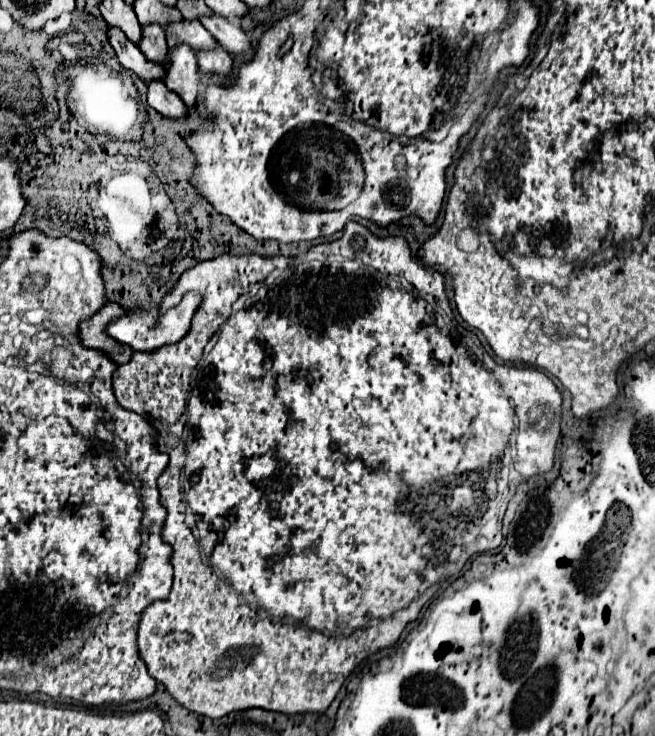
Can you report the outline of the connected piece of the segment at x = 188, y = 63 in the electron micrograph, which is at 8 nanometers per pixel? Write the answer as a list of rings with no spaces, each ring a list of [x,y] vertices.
[[[185,43],[175,45],[173,49],[167,51],[163,69],[165,69],[163,81],[167,89],[175,91],[187,107],[193,107],[195,97],[197,97],[197,83],[199,83],[197,59],[195,59],[193,49]]]

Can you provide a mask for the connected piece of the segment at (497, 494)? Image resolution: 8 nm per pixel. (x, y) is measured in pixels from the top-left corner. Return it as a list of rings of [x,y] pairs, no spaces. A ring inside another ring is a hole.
[[[357,225],[357,231],[355,231],[355,237],[353,237],[353,233],[351,233],[351,235],[349,235],[349,237],[351,237],[351,241],[349,241],[349,245],[347,245],[347,247],[349,247],[349,255],[355,255],[355,256],[356,256],[356,255],[357,255],[357,257],[361,257],[361,261],[363,261],[363,263],[365,263],[365,265],[363,265],[363,263],[361,263],[361,261],[359,261],[359,259],[345,259],[345,257],[341,257],[341,255],[339,255],[339,245],[341,245],[341,241],[333,241],[333,243],[323,243],[323,245],[315,245],[315,247],[311,247],[311,249],[309,249],[309,251],[307,251],[307,253],[303,253],[303,255],[299,255],[299,257],[293,257],[293,259],[287,259],[287,261],[283,261],[283,263],[281,263],[281,265],[279,265],[279,267],[277,267],[277,259],[267,259],[267,257],[259,257],[259,255],[245,255],[245,257],[233,257],[233,255],[221,255],[221,257],[215,257],[215,259],[209,259],[209,261],[201,261],[201,263],[197,263],[197,265],[195,265],[195,267],[191,267],[191,269],[187,269],[187,271],[185,271],[185,273],[183,273],[183,275],[181,275],[181,279],[179,279],[179,283],[177,283],[177,287],[175,287],[175,289],[173,289],[173,291],[171,291],[171,293],[169,293],[169,295],[165,295],[165,297],[163,297],[163,301],[161,301],[161,305],[163,305],[163,311],[165,311],[165,309],[171,309],[171,307],[175,307],[175,305],[177,305],[177,303],[179,303],[179,301],[181,301],[181,297],[183,297],[183,293],[187,293],[187,291],[199,291],[199,293],[201,293],[201,295],[203,295],[203,301],[201,301],[201,307],[199,307],[199,311],[197,311],[197,313],[195,313],[195,317],[193,317],[193,327],[191,327],[191,331],[189,331],[189,333],[187,333],[187,335],[185,335],[185,337],[183,337],[183,339],[181,339],[181,341],[179,341],[179,343],[175,343],[175,345],[165,345],[165,347],[161,347],[161,349],[157,349],[157,351],[153,351],[153,353],[133,353],[133,355],[131,355],[131,361],[129,361],[129,363],[125,363],[125,365],[121,365],[121,367],[117,367],[117,373],[115,373],[115,377],[113,377],[113,393],[115,393],[115,399],[117,399],[117,401],[119,401],[119,405],[121,405],[121,407],[123,407],[123,409],[127,409],[127,411],[133,411],[133,413],[139,413],[139,415],[143,415],[143,417],[145,417],[145,419],[147,419],[147,421],[149,421],[149,423],[151,423],[151,425],[153,425],[153,427],[155,427],[155,431],[157,431],[157,435],[159,435],[159,437],[157,437],[157,449],[159,449],[159,451],[165,451],[165,453],[167,453],[167,455],[169,455],[169,465],[167,465],[167,469],[165,469],[165,471],[163,471],[163,473],[161,473],[161,477],[159,477],[159,479],[157,479],[157,485],[159,485],[159,499],[161,499],[161,505],[163,505],[163,507],[165,507],[165,509],[167,509],[167,519],[165,519],[165,523],[163,523],[163,531],[161,531],[161,537],[163,537],[163,541],[165,541],[165,543],[169,543],[169,545],[171,545],[171,547],[173,547],[173,553],[175,553],[175,559],[171,559],[171,565],[173,565],[173,569],[175,569],[175,579],[173,579],[173,587],[171,587],[171,593],[169,593],[169,597],[167,597],[167,601],[157,601],[157,603],[153,603],[153,605],[151,605],[151,607],[147,607],[147,609],[143,609],[143,613],[141,613],[141,619],[139,619],[139,627],[137,627],[137,647],[139,647],[139,657],[141,657],[141,659],[143,659],[143,661],[145,661],[145,663],[147,663],[147,671],[149,671],[149,673],[151,673],[151,675],[153,675],[153,679],[155,679],[155,681],[157,681],[157,683],[161,683],[161,685],[163,685],[163,687],[165,687],[165,689],[167,689],[167,693],[169,693],[169,695],[171,695],[171,697],[173,697],[173,699],[175,699],[175,701],[179,701],[179,705],[183,705],[183,707],[185,707],[185,709],[189,709],[189,711],[193,711],[193,713],[197,713],[197,715],[203,715],[203,717],[209,717],[209,719],[221,719],[221,717],[225,717],[225,715],[229,715],[229,713],[231,713],[231,711],[243,711],[243,709],[251,709],[251,707],[259,707],[259,709],[265,709],[265,711],[277,711],[277,713],[287,713],[287,715],[295,715],[295,713],[307,713],[307,711],[315,711],[315,713],[321,713],[321,711],[325,711],[325,709],[327,709],[327,707],[329,707],[329,705],[331,705],[331,701],[333,701],[333,699],[335,699],[335,695],[337,695],[337,691],[339,691],[339,689],[341,689],[341,685],[343,685],[343,681],[345,681],[345,679],[347,679],[347,677],[349,677],[349,675],[351,675],[351,671],[353,671],[353,669],[355,669],[355,667],[357,667],[357,665],[359,665],[359,663],[361,663],[361,661],[363,661],[363,659],[365,659],[365,657],[369,657],[369,655],[371,655],[371,653],[375,653],[375,651],[379,651],[379,649],[381,649],[381,647],[389,647],[389,645],[393,645],[393,643],[395,643],[395,641],[397,641],[397,639],[399,639],[399,635],[401,635],[401,631],[403,631],[403,629],[405,629],[405,625],[407,625],[407,623],[409,623],[409,621],[415,621],[415,619],[417,619],[417,615],[419,615],[419,609],[421,609],[421,605],[423,605],[423,603],[417,603],[417,597],[415,597],[415,595],[413,595],[413,593],[419,593],[419,591],[421,591],[421,585],[423,585],[423,577],[421,577],[421,575],[423,575],[423,571],[425,571],[425,567],[427,567],[427,563],[429,563],[429,559],[431,559],[431,557],[433,557],[433,553],[435,553],[435,551],[443,551],[443,553],[455,553],[455,555],[451,555],[451,559],[447,559],[447,561],[449,561],[449,563],[451,563],[451,565],[453,565],[453,561],[455,561],[455,559],[457,559],[457,557],[459,557],[459,555],[461,555],[461,551],[463,551],[463,547],[467,547],[467,545],[469,545],[469,543],[473,543],[473,541],[475,541],[475,539],[477,539],[477,537],[479,537],[479,531],[481,531],[481,527],[483,527],[483,525],[485,525],[485,523],[487,523],[487,521],[489,521],[489,519],[491,519],[491,517],[495,517],[495,511],[493,511],[493,509],[495,509],[495,507],[497,507],[497,505],[499,505],[499,501],[501,501],[501,499],[503,499],[503,497],[505,497],[505,491],[507,491],[507,475],[509,475],[509,473],[507,473],[507,469],[505,469],[505,453],[507,453],[507,449],[509,449],[509,441],[511,441],[511,435],[513,435],[513,429],[515,429],[515,415],[517,415],[517,439],[515,439],[515,447],[516,447],[516,450],[517,450],[517,461],[515,461],[515,471],[517,471],[517,473],[519,473],[519,475],[523,475],[523,477],[533,477],[533,475],[537,475],[537,473],[547,473],[547,471],[551,471],[551,467],[553,467],[553,459],[555,459],[555,445],[557,445],[557,439],[559,439],[559,425],[561,425],[561,393],[559,393],[559,391],[557,391],[557,387],[555,387],[555,385],[553,385],[553,381],[551,381],[551,379],[549,379],[549,377],[547,377],[547,375],[545,375],[545,373],[541,373],[541,371],[537,371],[537,369],[529,369],[529,368],[533,368],[533,367],[531,367],[531,366],[529,366],[529,367],[527,367],[527,365],[519,365],[519,367],[507,367],[507,365],[503,365],[503,373],[501,373],[501,375],[503,375],[503,377],[499,377],[499,381],[497,381],[497,379],[495,379],[495,377],[493,377],[493,373],[491,373],[491,371],[489,371],[489,369],[485,369],[485,367],[483,367],[483,363],[481,363],[481,361],[477,361],[477,359],[475,359],[475,355],[473,355],[473,353],[471,353],[471,351],[469,351],[469,349],[467,349],[467,347],[465,347],[465,343],[463,343],[463,341],[461,341],[461,335],[459,335],[459,333],[457,333],[457,329],[455,329],[455,323],[453,323],[453,325],[451,325],[451,323],[449,323],[449,319],[447,319],[447,311],[445,311],[445,309],[443,309],[443,308],[445,308],[445,307],[444,307],[444,306],[445,306],[445,305],[447,305],[447,304],[448,304],[448,305],[449,305],[449,311],[453,311],[453,309],[451,309],[451,303],[449,303],[449,297],[447,297],[447,289],[445,289],[445,277],[443,277],[443,275],[441,275],[441,273],[437,273],[437,271],[435,271],[435,269],[431,269],[431,267],[425,267],[425,265],[423,265],[423,263],[419,263],[419,261],[417,261],[417,257],[415,257],[415,255],[413,255],[413,253],[411,253],[411,247],[409,247],[409,243],[407,243],[407,241],[405,241],[405,239],[403,239],[403,237],[387,237],[387,239],[375,239],[375,237],[373,237],[373,235],[371,235],[371,233],[369,233],[369,231],[367,231],[367,229],[365,229],[365,227],[359,227],[359,225]],[[241,297],[245,297],[245,305],[243,305],[243,309],[239,309],[239,311],[235,311],[235,309],[233,309],[233,305],[235,305],[235,301],[237,301],[237,299],[241,299]],[[395,399],[401,399],[401,401],[405,401],[405,403],[399,403],[399,405],[401,405],[401,407],[399,407],[399,405],[395,405]],[[185,423],[187,423],[187,429],[189,429],[189,433],[187,433],[187,459],[185,459],[185,439],[183,439],[183,431],[185,431]],[[183,463],[185,463],[185,481],[183,481],[183,485],[185,485],[185,495],[183,495],[183,497],[185,497],[185,501],[187,501],[187,505],[189,505],[189,507],[191,507],[191,511],[193,511],[193,515],[195,515],[195,519],[197,519],[197,527],[199,527],[199,533],[201,533],[201,539],[199,539],[199,543],[201,543],[201,549],[203,549],[203,553],[205,553],[205,559],[207,559],[207,563],[209,563],[209,565],[211,565],[211,563],[213,563],[213,565],[211,565],[211,567],[213,567],[213,569],[215,569],[215,571],[217,571],[217,575],[219,575],[219,577],[223,577],[223,579],[225,579],[225,580],[223,580],[223,579],[219,579],[219,577],[217,577],[217,575],[215,575],[215,571],[211,571],[211,567],[207,567],[207,565],[205,565],[205,563],[203,563],[203,559],[201,559],[201,549],[199,549],[199,543],[197,543],[197,541],[195,541],[195,537],[193,537],[193,533],[191,533],[191,529],[189,529],[189,527],[187,527],[187,525],[185,525],[185,507],[183,507],[183,497],[181,497],[181,485],[179,485],[179,473],[181,473],[181,469],[183,469]],[[209,533],[215,533],[215,541],[209,541],[209,539],[207,539],[207,535],[209,535]],[[317,631],[327,631],[327,635],[335,635],[335,631],[353,631],[353,633],[351,633],[351,635],[347,635],[347,637],[327,637],[327,635],[323,635],[323,633],[317,633]],[[234,649],[235,649],[235,651],[243,651],[243,653],[241,653],[241,655],[247,655],[247,659],[245,659],[245,657],[243,657],[243,659],[239,659],[239,657],[237,657],[237,655],[231,655],[231,659],[227,659],[227,655],[225,655],[225,654],[226,654],[226,652],[227,652],[227,651],[231,651],[231,650],[234,650]]]

